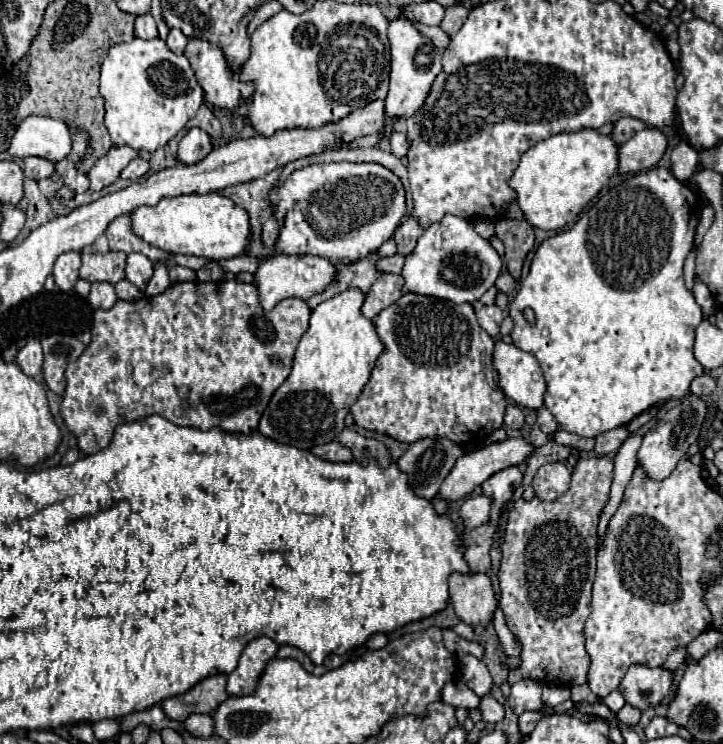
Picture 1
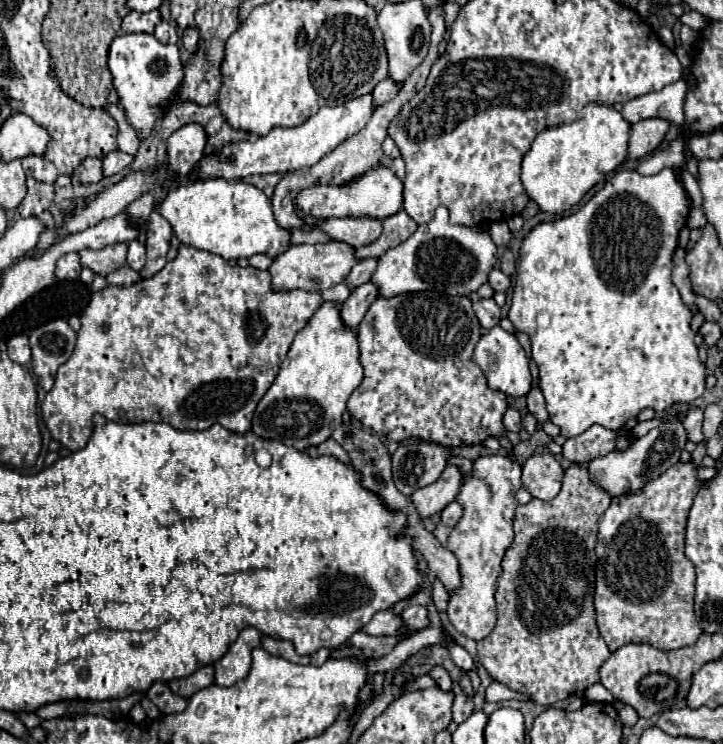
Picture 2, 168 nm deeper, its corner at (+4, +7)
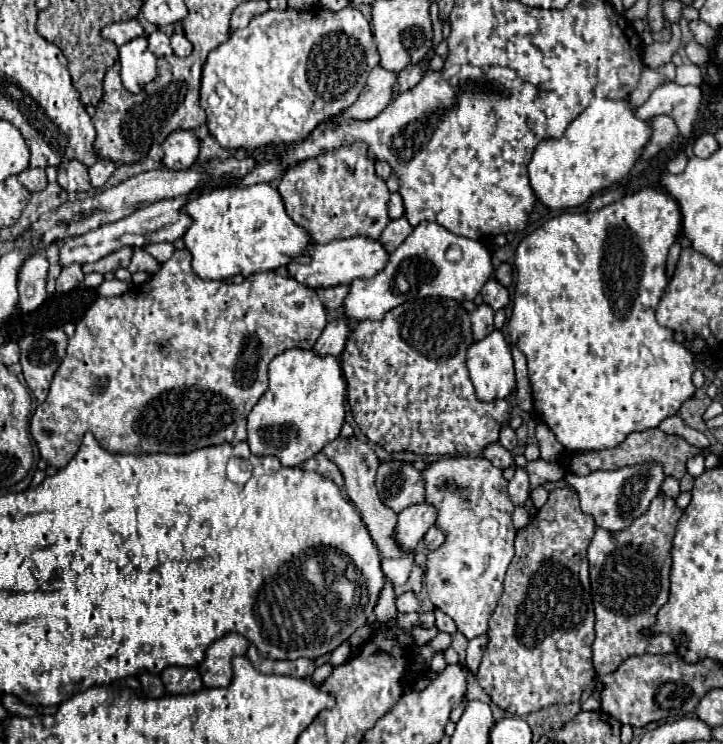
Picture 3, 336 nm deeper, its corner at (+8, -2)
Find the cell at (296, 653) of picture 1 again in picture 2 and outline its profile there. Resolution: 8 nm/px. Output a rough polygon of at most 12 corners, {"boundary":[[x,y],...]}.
{"boundary":[[263,637],[261,647],[293,663],[307,665],[309,657],[297,655],[291,641]]}

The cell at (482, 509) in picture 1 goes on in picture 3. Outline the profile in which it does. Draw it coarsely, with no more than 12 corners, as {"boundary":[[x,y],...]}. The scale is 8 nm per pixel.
{"boundary":[[435,526],[425,534],[425,546],[437,550],[445,536]]}

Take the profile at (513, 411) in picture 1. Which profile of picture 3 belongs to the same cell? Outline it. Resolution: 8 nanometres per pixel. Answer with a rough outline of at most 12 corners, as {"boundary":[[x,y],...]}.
{"boundary":[[505,426],[499,434],[499,444],[505,450],[517,446],[515,430]]}

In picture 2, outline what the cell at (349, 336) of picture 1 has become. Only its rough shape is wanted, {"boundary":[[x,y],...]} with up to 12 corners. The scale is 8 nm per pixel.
{"boundary":[[325,301],[295,335],[253,433],[301,451],[361,381],[357,331]]}

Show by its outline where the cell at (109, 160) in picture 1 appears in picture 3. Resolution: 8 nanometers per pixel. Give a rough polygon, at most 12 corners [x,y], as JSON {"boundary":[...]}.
{"boundary":[[79,160],[57,166],[57,182],[67,192],[91,190],[87,166]]}

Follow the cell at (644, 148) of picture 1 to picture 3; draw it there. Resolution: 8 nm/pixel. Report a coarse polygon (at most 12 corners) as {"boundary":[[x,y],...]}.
{"boundary":[[667,114],[653,118],[643,160],[653,158],[677,138],[677,124]]}

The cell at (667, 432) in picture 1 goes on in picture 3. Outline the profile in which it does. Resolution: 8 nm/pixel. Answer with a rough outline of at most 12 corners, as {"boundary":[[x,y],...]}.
{"boundary":[[657,464],[565,474],[595,526],[619,532],[647,512]]}

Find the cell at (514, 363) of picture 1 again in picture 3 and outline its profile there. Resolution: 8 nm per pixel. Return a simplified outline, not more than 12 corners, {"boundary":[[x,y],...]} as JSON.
{"boundary":[[497,330],[469,346],[481,402],[515,390],[511,348]]}

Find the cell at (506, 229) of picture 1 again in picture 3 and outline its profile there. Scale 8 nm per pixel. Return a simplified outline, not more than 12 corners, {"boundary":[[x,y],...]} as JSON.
{"boundary":[[508,263],[495,270],[495,278],[509,286],[513,282],[513,270]]}

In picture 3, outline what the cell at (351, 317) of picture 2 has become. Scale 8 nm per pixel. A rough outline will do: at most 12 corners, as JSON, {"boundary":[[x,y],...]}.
{"boundary":[[337,318],[325,326],[313,350],[319,356],[339,356],[351,332]]}

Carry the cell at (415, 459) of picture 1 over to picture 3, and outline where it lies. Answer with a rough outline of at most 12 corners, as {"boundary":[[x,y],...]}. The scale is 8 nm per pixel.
{"boundary":[[381,462],[375,486],[395,514],[425,500],[421,472]]}

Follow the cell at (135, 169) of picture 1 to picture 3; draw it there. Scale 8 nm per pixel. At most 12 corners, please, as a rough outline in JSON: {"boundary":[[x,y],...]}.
{"boundary":[[97,160],[89,168],[91,186],[101,188],[113,174],[115,164]]}

